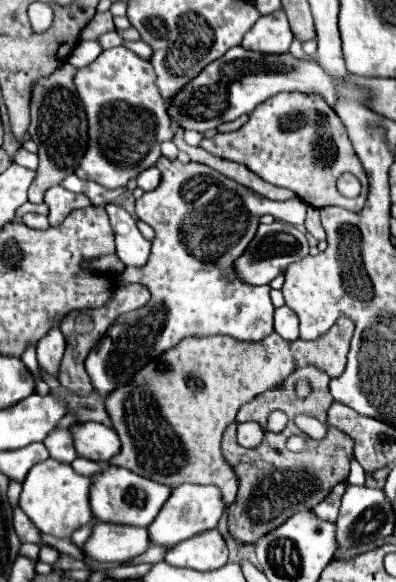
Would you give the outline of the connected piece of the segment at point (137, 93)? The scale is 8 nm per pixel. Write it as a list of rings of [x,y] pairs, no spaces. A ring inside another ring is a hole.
[[[127,47],[105,49],[91,65],[77,69],[75,85],[89,119],[89,149],[81,159],[81,165],[75,169],[77,177],[97,181],[111,189],[127,185],[131,177],[137,177],[143,169],[155,165],[155,161],[161,157],[159,145],[173,137],[167,105],[161,101],[155,79],[153,65],[149,65],[147,59],[141,59]],[[107,129],[153,131],[153,147],[147,147],[145,139],[137,135],[135,139],[125,141],[121,135],[109,135]]]

